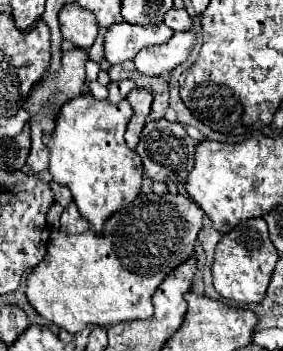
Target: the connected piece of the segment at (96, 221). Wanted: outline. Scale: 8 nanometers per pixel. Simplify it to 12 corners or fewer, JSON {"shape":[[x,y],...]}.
{"shape":[[91,94],[61,108],[53,180],[103,224],[141,194],[133,116]]}

